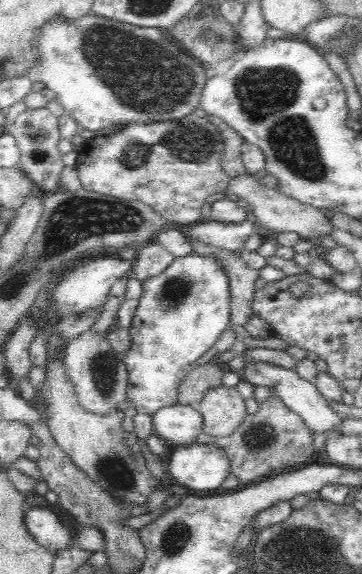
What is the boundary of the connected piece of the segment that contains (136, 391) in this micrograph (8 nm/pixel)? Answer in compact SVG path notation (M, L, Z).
M196 254L175 257L163 274L145 282L132 326L128 330L131 348L124 355L124 365L128 369L127 401L135 406L136 412L152 416L159 408L177 403L179 384L196 366L196 360L206 354L229 327L230 297L227 271L223 264L215 258Z

